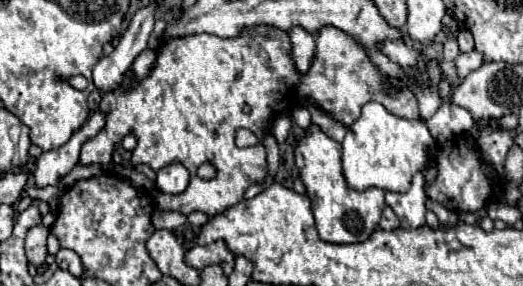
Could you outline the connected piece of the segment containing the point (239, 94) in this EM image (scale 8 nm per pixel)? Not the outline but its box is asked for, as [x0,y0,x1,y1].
[80,25,420,215]

